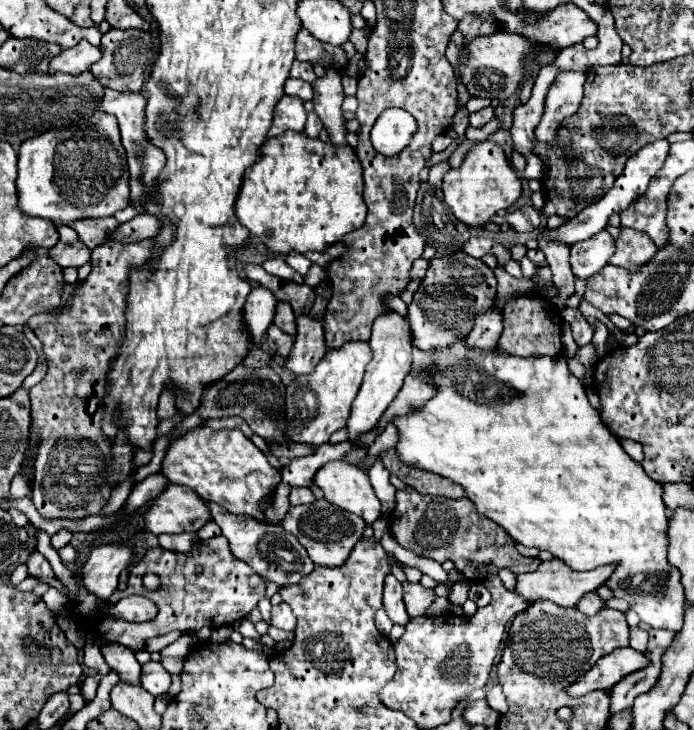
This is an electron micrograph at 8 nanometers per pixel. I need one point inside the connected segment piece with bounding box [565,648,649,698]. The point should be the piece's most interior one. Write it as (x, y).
(608, 671)

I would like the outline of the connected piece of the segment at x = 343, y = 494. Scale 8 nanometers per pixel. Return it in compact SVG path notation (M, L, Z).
M329 462L313 476L313 482L323 490L325 500L361 516L367 524L379 518L381 502L375 496L369 476L347 462Z

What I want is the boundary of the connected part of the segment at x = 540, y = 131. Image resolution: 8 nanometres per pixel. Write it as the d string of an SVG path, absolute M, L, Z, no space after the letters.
M561 72L549 88L545 100L545 114L535 128L535 136L543 144L557 142L557 128L563 124L567 116L573 116L583 98L583 72Z

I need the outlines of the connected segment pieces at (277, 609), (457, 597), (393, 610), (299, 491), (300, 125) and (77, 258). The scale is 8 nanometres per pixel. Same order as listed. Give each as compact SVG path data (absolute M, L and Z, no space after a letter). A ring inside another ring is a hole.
M281 602L281 604L273 606L273 610L271 610L271 626L277 626L277 628L289 630L289 632L295 630L295 616L293 616L289 604Z
M459 580L453 584L451 588L451 594L449 594L449 600L455 604L455 606L463 606L463 602L467 600L467 592L469 592L469 584L465 580Z
M393 574L385 578L383 590L383 608L387 610L393 624L407 624L409 614L405 612L402 585Z
M293 488L291 494L289 494L289 502L293 506L297 506L297 504L311 504L311 502L315 502L315 498L311 494L311 488Z
M283 96L273 114L273 126L269 130L269 138L277 138L287 130L303 132L307 120L307 112L303 108L303 100L297 96Z
M77 242L77 244L55 244L51 250L49 250L49 256L61 264L61 268L67 268L67 266L83 266L89 262L91 258L91 250L83 244L83 242Z

